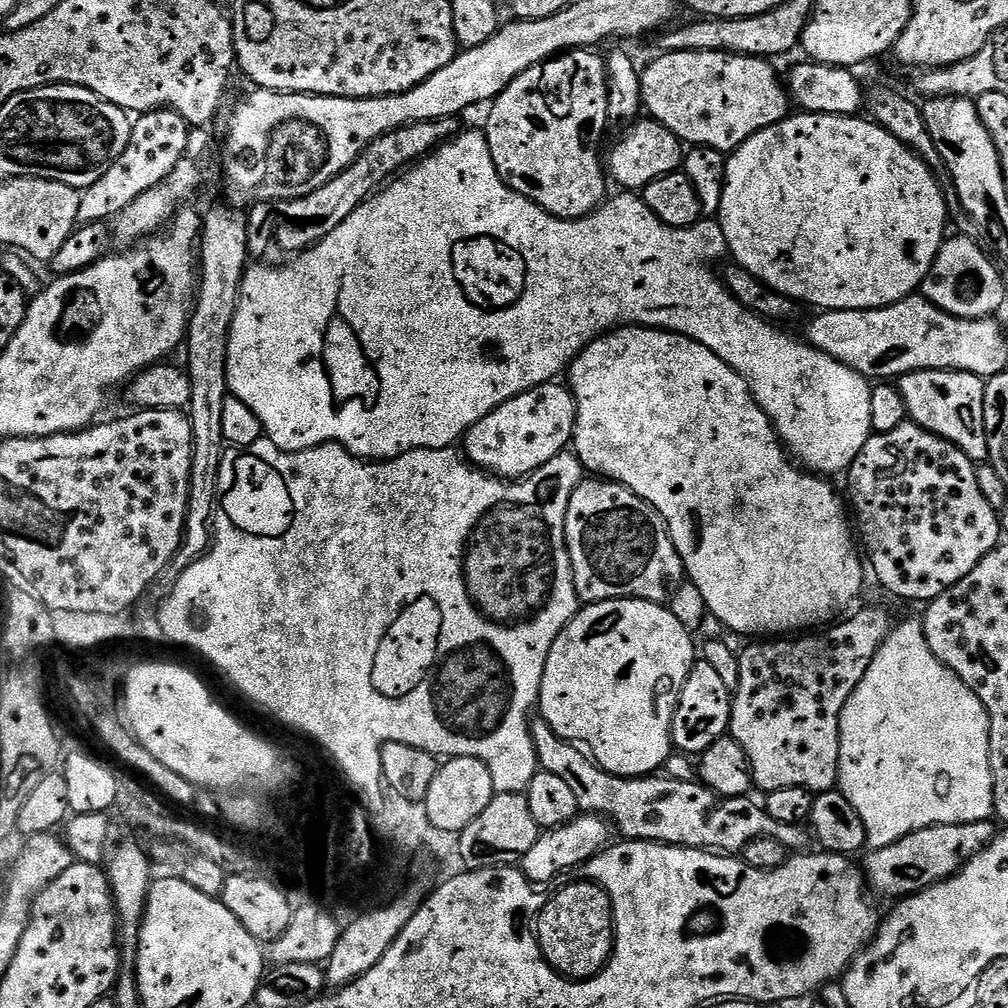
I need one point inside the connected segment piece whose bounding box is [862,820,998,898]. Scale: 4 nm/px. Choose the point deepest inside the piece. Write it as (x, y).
(912, 864)

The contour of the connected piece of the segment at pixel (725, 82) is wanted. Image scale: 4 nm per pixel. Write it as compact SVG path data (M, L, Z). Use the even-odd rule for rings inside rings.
M664 52L648 69L643 69L640 78L643 107L651 119L657 120L662 126L666 126L666 130L670 130L685 145L713 148L719 152L730 154L738 146L742 146L742 142L746 142L746 138L766 130L770 126L780 124L790 114L790 97L785 81L782 76L776 73L776 68L772 64L775 63L758 56L739 56L733 52Z

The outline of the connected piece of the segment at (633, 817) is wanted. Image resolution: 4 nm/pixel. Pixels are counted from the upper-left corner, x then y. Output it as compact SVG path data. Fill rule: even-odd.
M533 719L530 724L532 741L536 751L537 765L550 774L558 774L570 791L574 793L576 807L581 813L595 814L607 818L621 832L624 840L652 840L655 844L674 844L678 848L702 848L721 854L743 853L745 846L754 838L769 836L778 838L782 846L793 853L800 854L809 847L810 832L804 824L783 824L770 818L767 807L751 804L748 796L720 796L710 791L705 784L692 780L667 780L664 774L653 774L633 778L631 776L615 776L604 771L587 751L581 750L575 743L563 740L545 720Z

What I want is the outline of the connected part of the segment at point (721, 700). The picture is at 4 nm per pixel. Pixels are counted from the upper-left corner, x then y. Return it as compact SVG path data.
M703 658L697 659L680 691L680 701L676 703L676 713L672 719L672 742L677 749L699 754L704 752L718 738L729 731L732 722L733 693L722 682L712 667Z

